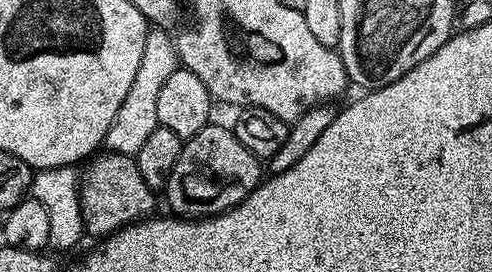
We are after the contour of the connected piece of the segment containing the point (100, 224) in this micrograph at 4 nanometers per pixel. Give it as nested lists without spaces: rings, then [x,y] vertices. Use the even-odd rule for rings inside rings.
[[[102,151],[86,167],[80,173],[78,198],[82,208],[82,223],[89,236],[91,233],[94,239],[108,237],[123,225],[145,219],[155,212],[155,190],[144,183],[138,162],[131,154]]]

